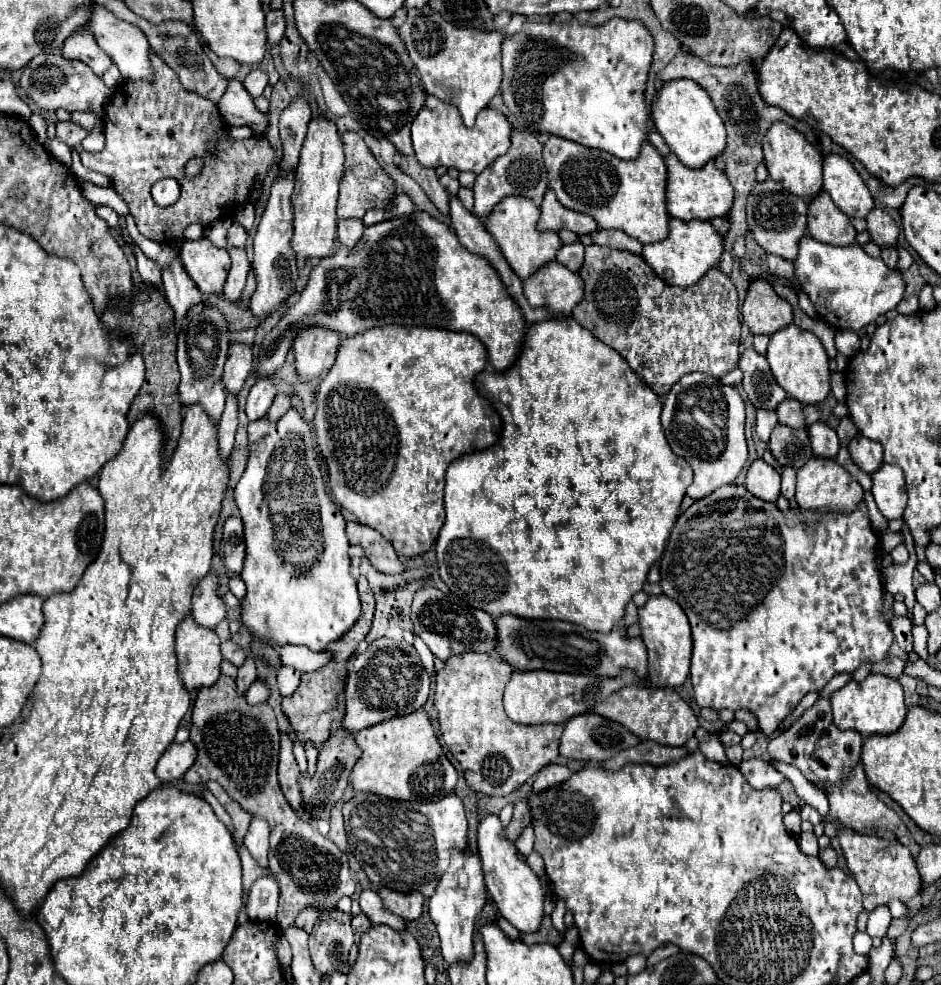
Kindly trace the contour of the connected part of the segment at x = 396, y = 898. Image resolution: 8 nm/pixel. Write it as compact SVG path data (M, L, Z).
M380 887L380 897L384 901L384 905L398 917L402 917L404 921L412 921L414 917L422 915L422 907L426 903L424 897L420 897L418 893L396 893L392 889L384 889Z

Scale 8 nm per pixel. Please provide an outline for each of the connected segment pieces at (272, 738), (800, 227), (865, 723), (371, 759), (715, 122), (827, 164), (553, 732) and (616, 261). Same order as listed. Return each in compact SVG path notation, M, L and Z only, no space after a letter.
M220 675L214 685L198 691L192 709L190 741L198 747L198 757L186 771L184 781L190 785L206 785L210 779L218 781L250 815L264 817L272 827L268 867L280 881L278 927L294 925L302 907L312 905L328 911L344 895L354 893L356 883L348 867L348 855L320 835L314 823L298 817L282 795L276 777L280 731L268 703L248 705L246 695L236 691L234 679Z
M770 179L764 183L756 183L748 197L748 209L746 209L748 227L766 253L794 261L798 253L798 241L806 233L806 211L808 205L802 197L788 193L780 183Z
M870 673L862 683L856 683L854 679L848 681L840 691L830 695L832 711L834 711L834 723L840 725L840 729L852 729L858 731L862 737L870 735L890 735L898 731L906 717L906 703L904 703L904 691L898 679L890 679L884 675Z
M426 711L392 717L380 725L362 729L356 733L356 743L362 749L362 757L352 771L356 791L372 791L400 801L436 801L454 791L458 779L456 769L444 757L444 749L438 743Z
M690 79L664 83L652 105L652 119L672 153L688 167L704 167L726 149L726 129L708 93Z
M840 155L824 157L824 191L828 191L838 209L850 217L866 219L866 213L874 209L874 199L866 183L854 165Z
M464 653L450 657L442 671L436 673L436 695L434 705L440 719L440 731L450 753L460 761L464 769L466 783L482 795L506 797L522 783L526 783L534 773L552 763L558 757L558 743L562 735L562 725L518 725L508 719L502 705L502 689L510 681L512 667L506 661L488 657L486 653Z
M590 245L586 247L586 259L580 277L584 279L586 295L582 303L574 309L572 317L594 337L604 341L608 347L616 349L628 361L628 365L642 377L642 381L660 397L666 395L668 389L686 373L700 371L720 379L728 371L736 369L740 357L738 297L732 281L718 267L710 269L696 285L684 291L678 287L664 285L656 275L646 275L646 261L640 255Z

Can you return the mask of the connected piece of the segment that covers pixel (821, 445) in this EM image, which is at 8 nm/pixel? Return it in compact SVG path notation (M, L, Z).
M814 423L808 427L808 435L812 441L812 451L816 457L826 457L826 459L836 459L840 443L836 437L836 431L830 429L824 423Z

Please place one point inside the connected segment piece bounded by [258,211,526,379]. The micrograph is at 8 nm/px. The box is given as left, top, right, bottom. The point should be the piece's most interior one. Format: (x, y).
(412, 270)

